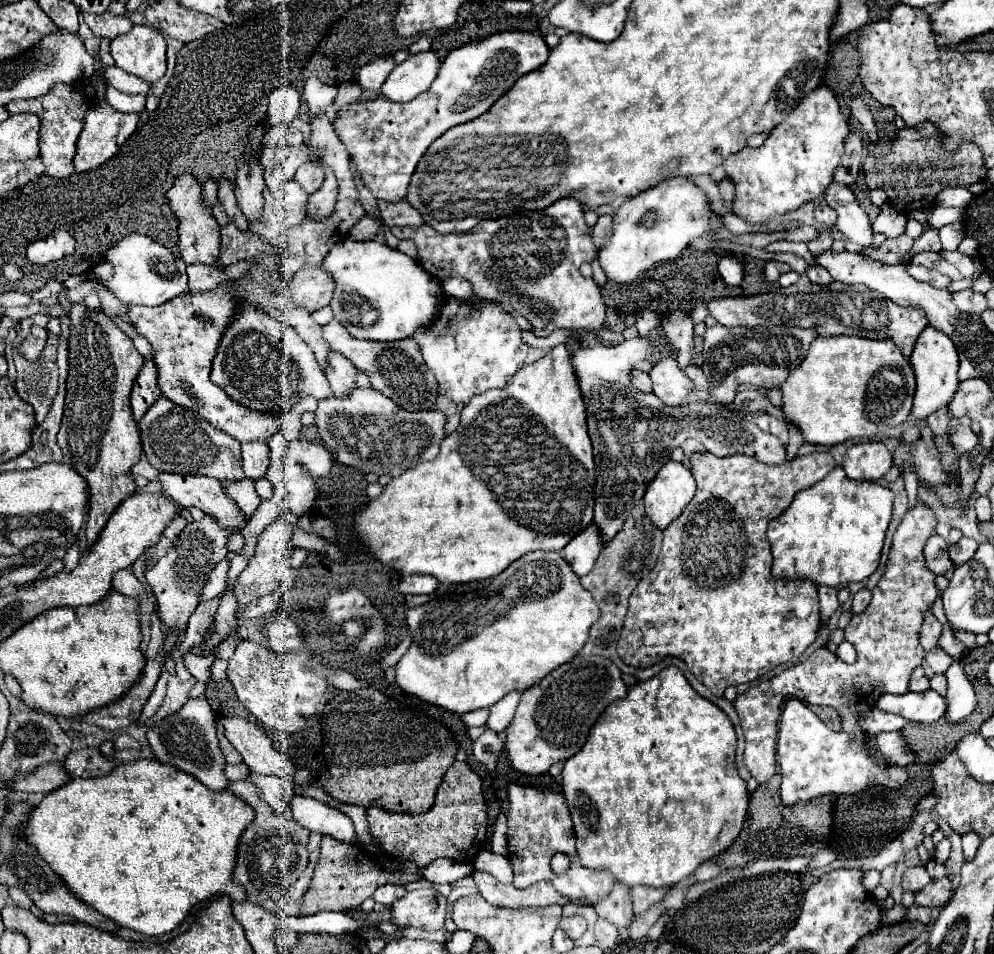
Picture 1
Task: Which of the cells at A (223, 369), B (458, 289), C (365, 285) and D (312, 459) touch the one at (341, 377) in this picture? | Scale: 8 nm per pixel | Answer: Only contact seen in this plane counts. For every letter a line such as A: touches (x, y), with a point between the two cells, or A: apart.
A: touches (328, 382)
B: apart
C: apart
D: apart

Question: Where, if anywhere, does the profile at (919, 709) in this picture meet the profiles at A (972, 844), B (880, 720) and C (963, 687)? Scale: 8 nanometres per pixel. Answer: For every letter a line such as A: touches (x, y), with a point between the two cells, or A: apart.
A: apart
B: touches (892, 713)
C: touches (946, 705)

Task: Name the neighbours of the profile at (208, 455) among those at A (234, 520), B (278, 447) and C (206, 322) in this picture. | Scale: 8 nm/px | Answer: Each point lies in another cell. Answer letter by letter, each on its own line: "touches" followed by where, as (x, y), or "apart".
A: touches (191, 473)
B: apart
C: touches (203, 417)

